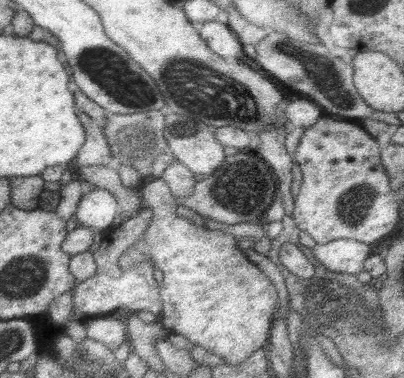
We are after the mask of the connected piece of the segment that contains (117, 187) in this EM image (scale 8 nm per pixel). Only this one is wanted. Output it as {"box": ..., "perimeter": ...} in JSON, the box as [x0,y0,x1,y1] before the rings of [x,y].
{"box":[74,165,142,211],"perimeter":[[[94,165],[94,167],[78,167],[74,169],[80,179],[84,179],[84,185],[94,185],[98,189],[110,191],[116,201],[120,203],[120,211],[138,211],[142,209],[142,197],[138,191],[126,189],[118,177],[116,165]]]}

